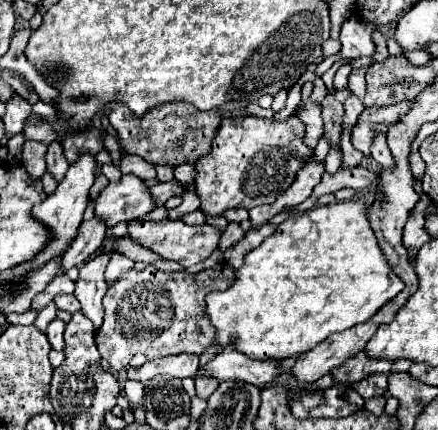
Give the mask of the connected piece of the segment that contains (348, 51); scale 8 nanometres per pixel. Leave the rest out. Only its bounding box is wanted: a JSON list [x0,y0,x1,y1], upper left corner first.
[341,17,375,59]

